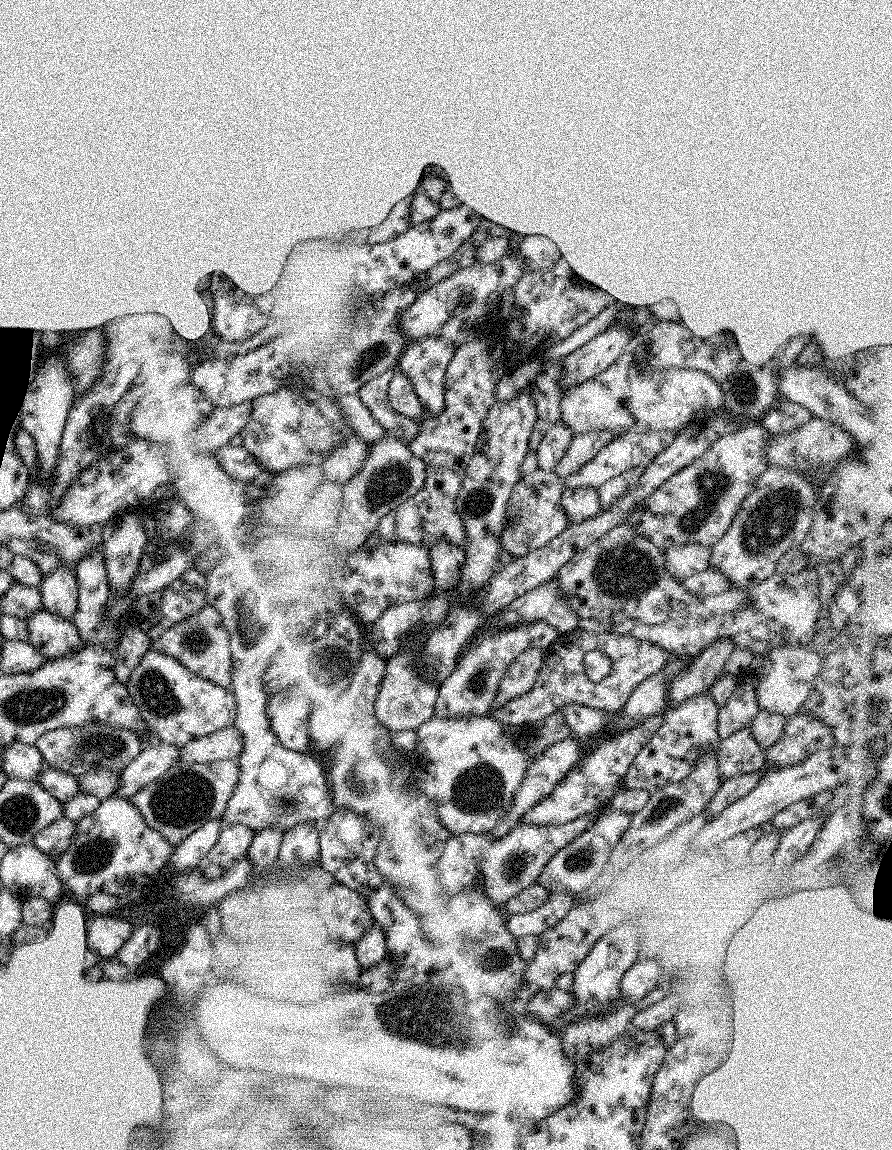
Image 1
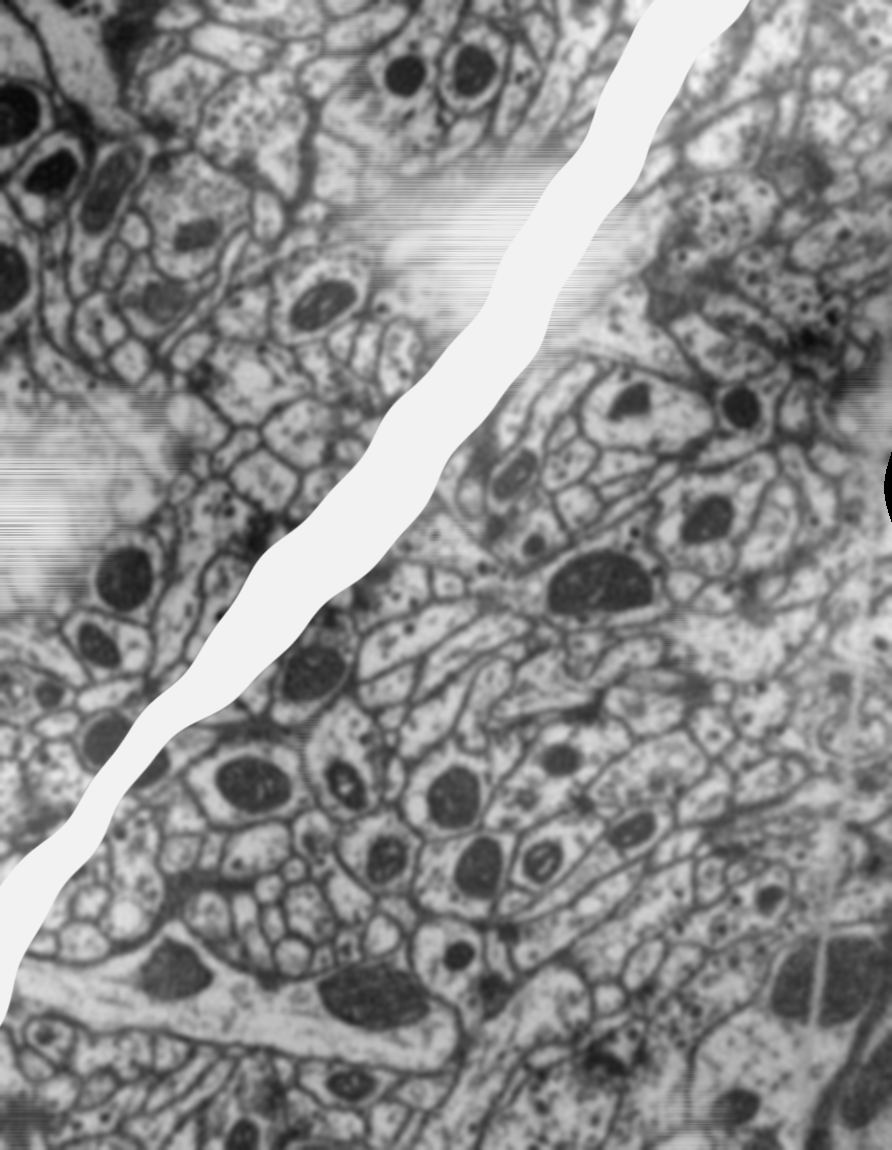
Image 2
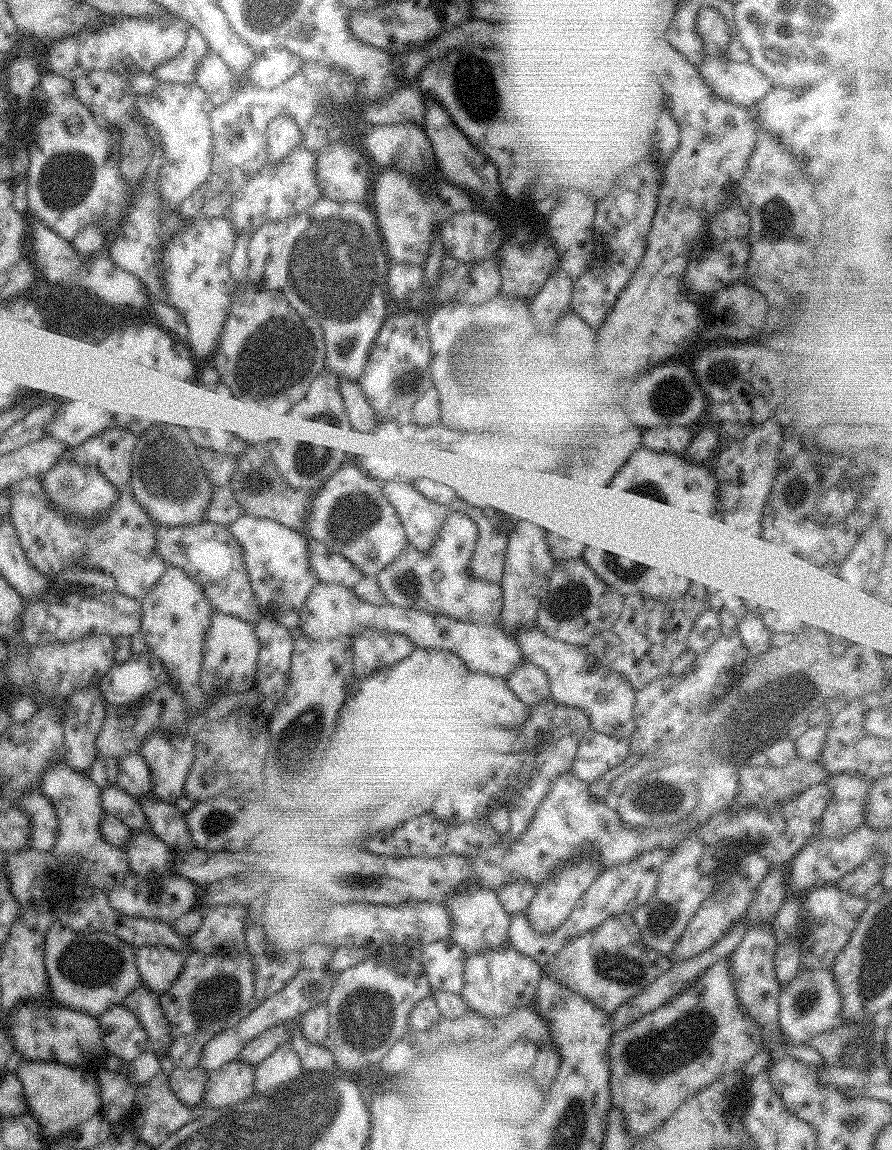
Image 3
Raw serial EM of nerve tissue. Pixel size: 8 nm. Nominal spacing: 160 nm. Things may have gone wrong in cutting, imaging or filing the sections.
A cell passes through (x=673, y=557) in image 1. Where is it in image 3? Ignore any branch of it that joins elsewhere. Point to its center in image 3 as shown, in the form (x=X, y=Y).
(x=755, y=632)

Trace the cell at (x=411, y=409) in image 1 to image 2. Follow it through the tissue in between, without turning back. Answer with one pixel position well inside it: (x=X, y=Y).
(x=340, y=342)

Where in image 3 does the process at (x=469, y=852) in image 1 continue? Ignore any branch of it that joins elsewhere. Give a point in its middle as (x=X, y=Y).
(x=608, y=967)

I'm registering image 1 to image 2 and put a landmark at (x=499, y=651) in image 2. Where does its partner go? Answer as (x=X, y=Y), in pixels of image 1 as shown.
(x=518, y=649)

